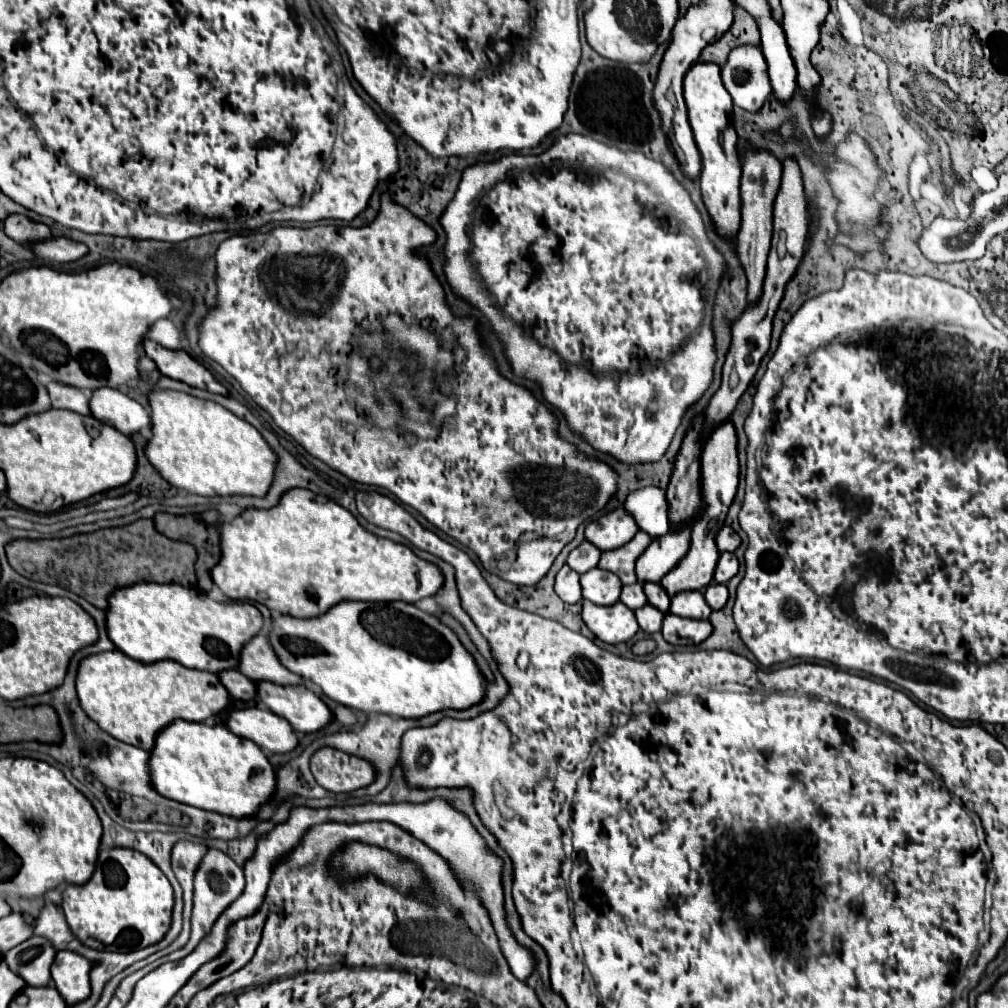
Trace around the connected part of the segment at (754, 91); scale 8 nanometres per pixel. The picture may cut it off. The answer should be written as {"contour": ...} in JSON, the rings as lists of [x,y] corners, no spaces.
{"contour":[[[759,46],[735,48],[721,68],[721,78],[733,104],[747,112],[759,112],[771,94],[767,64]]]}

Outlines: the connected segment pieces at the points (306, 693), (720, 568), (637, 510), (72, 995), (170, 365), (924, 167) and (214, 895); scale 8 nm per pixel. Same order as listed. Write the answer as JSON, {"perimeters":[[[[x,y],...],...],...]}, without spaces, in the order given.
{"perimeters":[[[[257,682],[257,698],[301,734],[313,734],[333,720],[329,706],[303,684],[279,686],[273,682]]],[[[729,552],[721,554],[721,558],[719,558],[719,562],[717,562],[717,568],[715,568],[713,580],[719,582],[719,584],[729,582],[729,580],[737,574],[737,566],[739,566],[739,564],[737,564],[735,554],[729,554]]],[[[647,486],[641,490],[635,490],[625,500],[627,512],[633,514],[637,520],[637,526],[645,532],[649,532],[651,538],[663,536],[669,532],[669,502],[663,488]]],[[[57,952],[55,962],[51,966],[51,976],[55,980],[57,990],[65,998],[69,1006],[79,1004],[89,998],[91,984],[89,984],[89,970],[91,964],[77,952]]],[[[145,340],[143,346],[145,346],[147,356],[151,360],[155,360],[155,364],[157,364],[157,368],[163,376],[181,380],[181,382],[185,382],[189,386],[195,386],[195,388],[205,388],[209,392],[229,396],[227,388],[223,384],[219,384],[213,378],[213,374],[205,366],[201,366],[197,360],[193,360],[187,352],[167,350],[153,340]]],[[[915,154],[909,166],[909,191],[914,200],[921,198],[919,184],[931,174],[931,166],[923,154]]],[[[209,848],[209,852],[205,854],[197,874],[195,874],[195,896],[193,896],[193,926],[191,926],[191,940],[185,944],[185,948],[165,956],[159,960],[159,964],[165,964],[165,962],[175,962],[175,960],[181,960],[185,954],[191,954],[197,944],[211,932],[215,920],[219,918],[219,914],[235,900],[241,896],[245,888],[245,878],[243,878],[243,868],[237,866],[227,854],[223,854],[221,850],[217,848]]]]}

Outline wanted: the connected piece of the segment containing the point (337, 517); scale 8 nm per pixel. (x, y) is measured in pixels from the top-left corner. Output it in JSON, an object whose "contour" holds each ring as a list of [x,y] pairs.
{"contour":[[[293,488],[279,506],[271,510],[245,510],[233,522],[221,528],[221,560],[211,572],[213,582],[223,594],[237,602],[257,602],[271,612],[295,618],[313,618],[325,614],[333,604],[343,600],[369,600],[369,602],[419,602],[421,598],[435,596],[443,588],[443,572],[413,554],[411,548],[387,538],[379,538],[365,530],[355,516],[323,494]]]}

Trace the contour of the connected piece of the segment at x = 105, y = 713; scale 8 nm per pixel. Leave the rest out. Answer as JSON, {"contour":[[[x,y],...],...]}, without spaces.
{"contour":[[[121,650],[83,658],[77,672],[77,694],[87,716],[107,734],[147,752],[153,750],[157,734],[171,722],[203,722],[233,702],[217,674],[189,670],[173,660],[143,664]]]}

